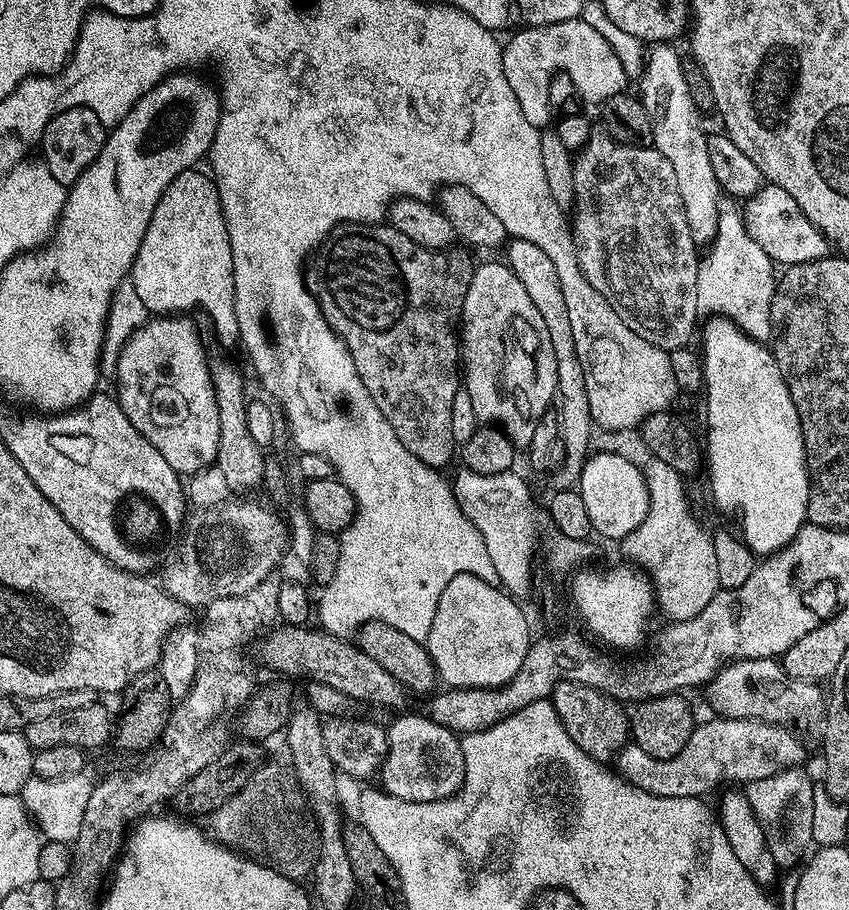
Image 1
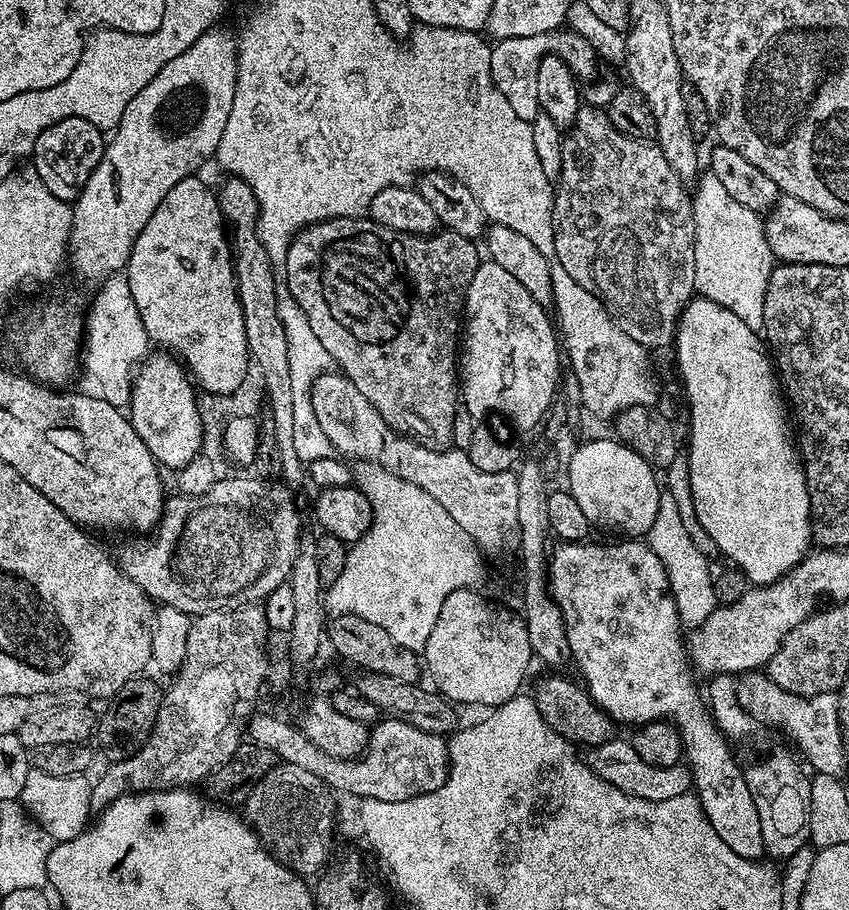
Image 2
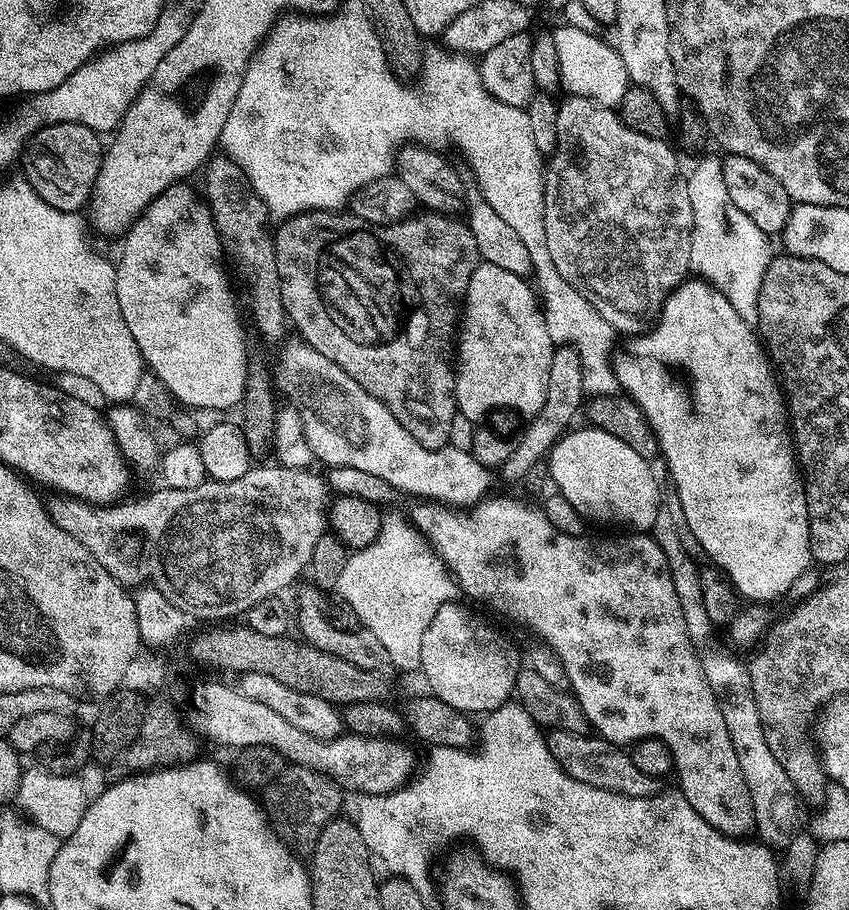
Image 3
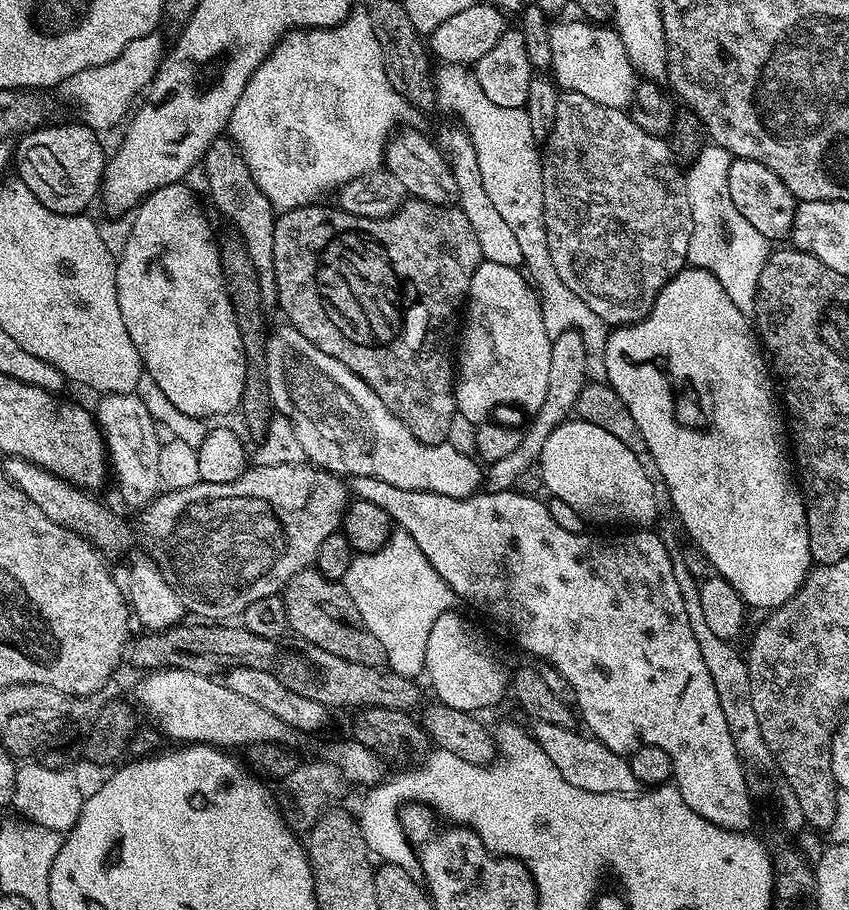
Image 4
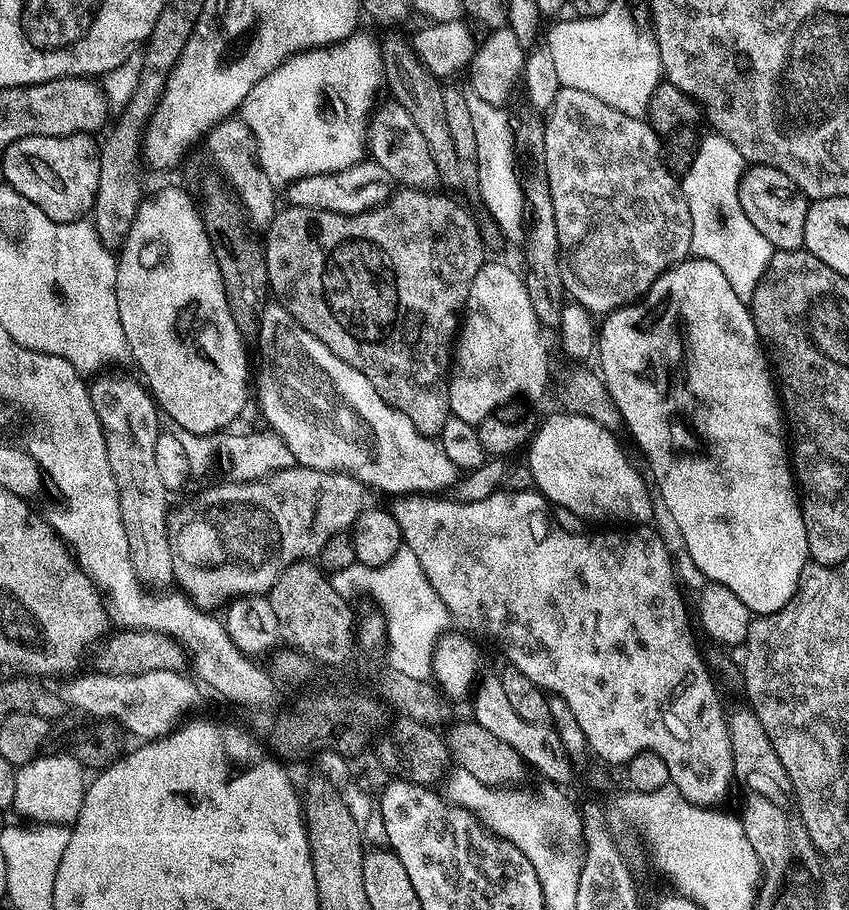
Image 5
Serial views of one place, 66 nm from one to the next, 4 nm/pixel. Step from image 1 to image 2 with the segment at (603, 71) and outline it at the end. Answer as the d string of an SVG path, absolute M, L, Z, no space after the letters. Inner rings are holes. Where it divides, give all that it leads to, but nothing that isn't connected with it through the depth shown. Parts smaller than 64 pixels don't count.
M557 30L546 34L530 34L530 38L506 38L495 41L491 45L492 57L490 66L492 67L492 80L496 84L496 89L510 102L514 114L518 118L531 121L538 114L536 103L536 75L538 74L538 62L544 56L561 56L570 66L570 70L577 78L592 76L596 72L598 57L590 42L582 38L575 30Z

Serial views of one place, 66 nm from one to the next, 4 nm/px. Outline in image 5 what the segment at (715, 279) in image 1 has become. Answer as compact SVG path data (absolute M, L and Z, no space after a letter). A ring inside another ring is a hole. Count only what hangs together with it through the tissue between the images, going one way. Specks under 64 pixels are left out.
M708 134L701 139L695 165L683 173L684 197L690 206L692 223L691 255L697 260L709 260L726 274L734 294L751 301L754 290L766 270L773 247L746 218L742 202L738 202L738 186L744 177L746 162L726 138Z

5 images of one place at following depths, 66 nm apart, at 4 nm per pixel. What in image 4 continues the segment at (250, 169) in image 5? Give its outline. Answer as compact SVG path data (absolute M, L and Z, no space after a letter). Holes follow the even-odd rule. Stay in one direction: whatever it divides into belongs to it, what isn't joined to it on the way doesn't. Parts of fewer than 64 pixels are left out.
M218 138L210 146L204 156L202 169L208 179L208 192L212 195L212 204L229 220L231 227L246 242L246 254L250 254L250 262L254 262L254 270L258 274L258 286L265 305L276 304L276 279L274 278L274 226L277 213L270 198L262 194L258 182L250 174L239 148L231 139Z

